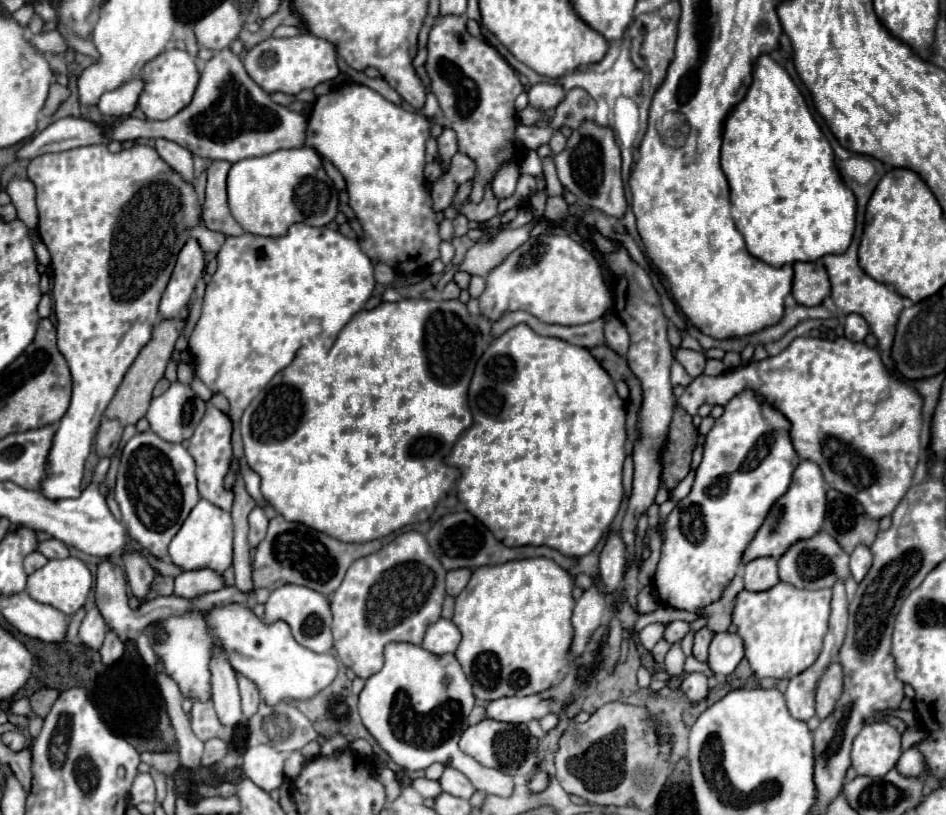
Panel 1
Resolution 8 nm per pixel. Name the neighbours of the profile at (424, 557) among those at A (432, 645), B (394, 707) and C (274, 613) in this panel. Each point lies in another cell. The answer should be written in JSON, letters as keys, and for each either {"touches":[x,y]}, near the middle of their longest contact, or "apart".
{"A":{"touches":[426,629]},"B":{"touches":[383,654]},"C":{"touches":[331,618]}}

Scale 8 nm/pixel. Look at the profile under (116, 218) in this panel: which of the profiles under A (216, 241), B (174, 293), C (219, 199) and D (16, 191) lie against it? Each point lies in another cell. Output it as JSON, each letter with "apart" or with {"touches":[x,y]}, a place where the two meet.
{"A":{"touches":[192,228]},"B":{"touches":[170,277]},"C":{"touches":[201,215]},"D":{"touches":[35,199]}}

